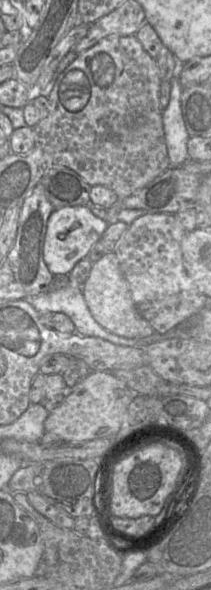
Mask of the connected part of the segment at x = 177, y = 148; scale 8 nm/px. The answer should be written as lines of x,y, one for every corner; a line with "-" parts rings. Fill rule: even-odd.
173,77
168,107
162,113
163,128
171,168
179,168
189,161
187,143
190,136
186,130
181,111
183,88

